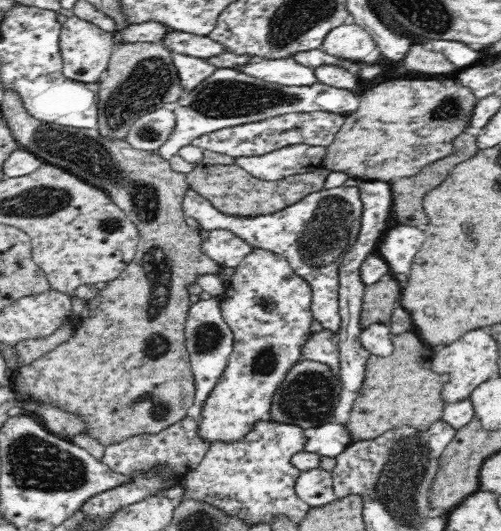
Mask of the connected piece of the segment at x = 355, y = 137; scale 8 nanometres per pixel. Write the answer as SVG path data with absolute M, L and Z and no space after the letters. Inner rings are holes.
M390 80L376 88L364 91L358 108L345 117L344 124L335 136L333 144L326 148L322 164L329 171L345 172L352 178L365 181L391 182L413 177L430 162L448 156L454 150L454 138L469 127L470 117L478 102L474 93L454 80Z

